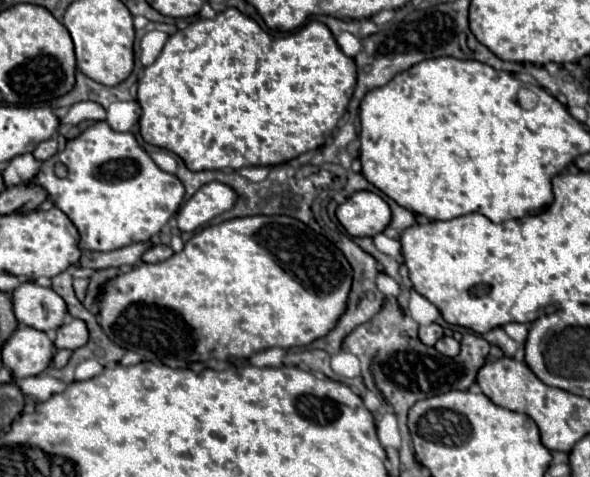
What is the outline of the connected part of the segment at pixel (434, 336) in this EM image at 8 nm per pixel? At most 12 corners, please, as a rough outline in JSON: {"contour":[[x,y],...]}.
{"contour":[[438,323],[420,327],[420,341],[434,345],[442,337]]}

